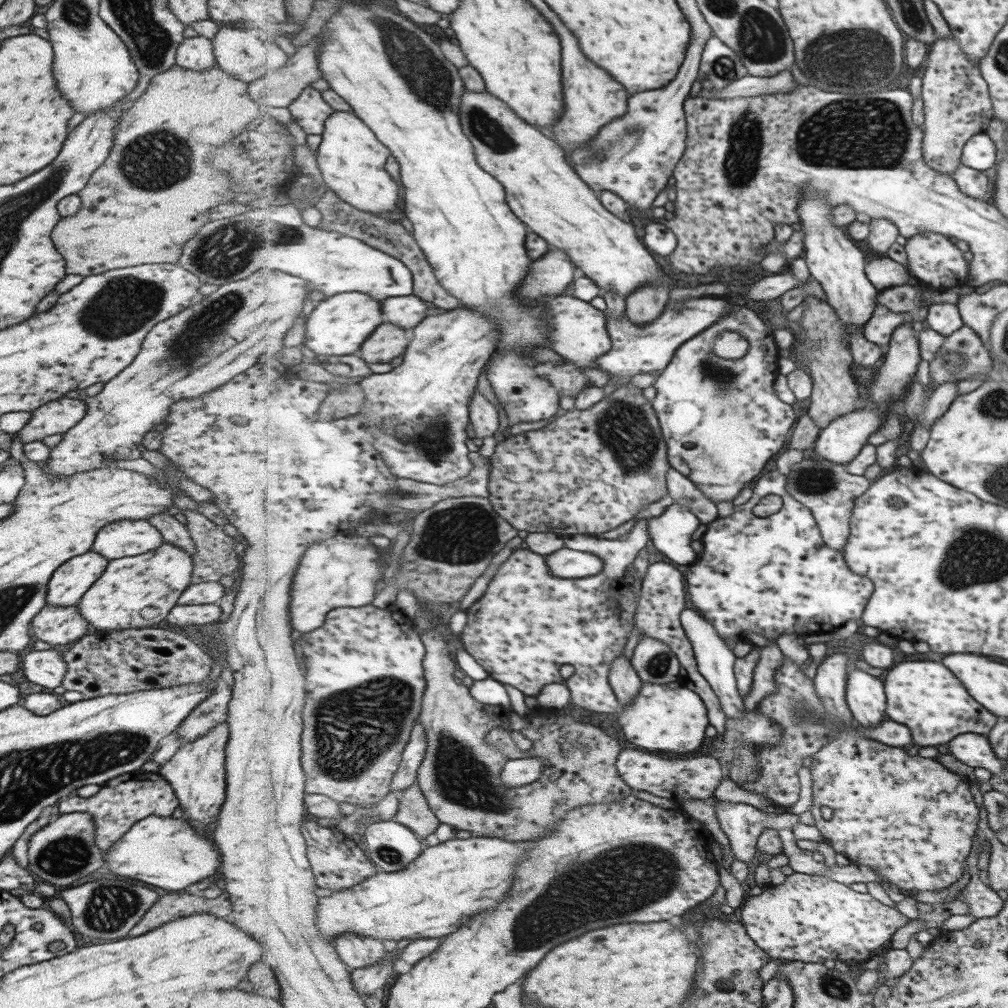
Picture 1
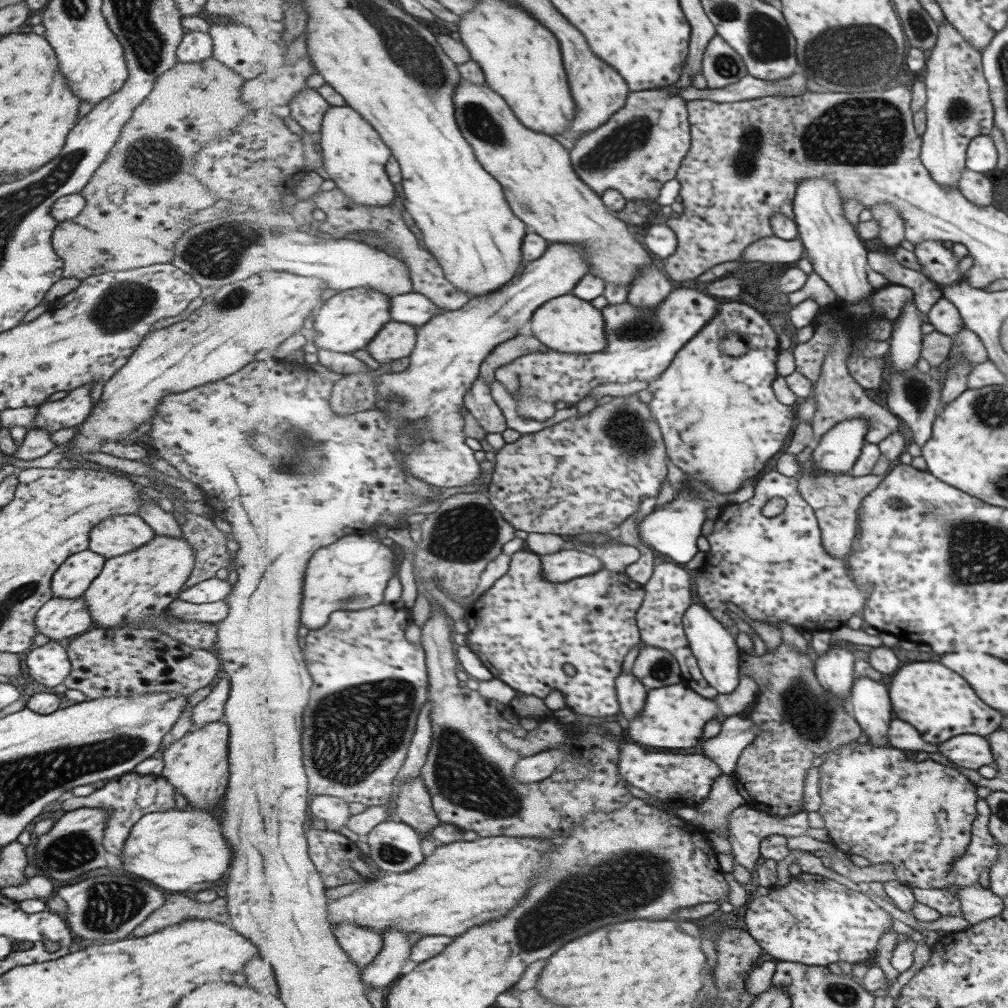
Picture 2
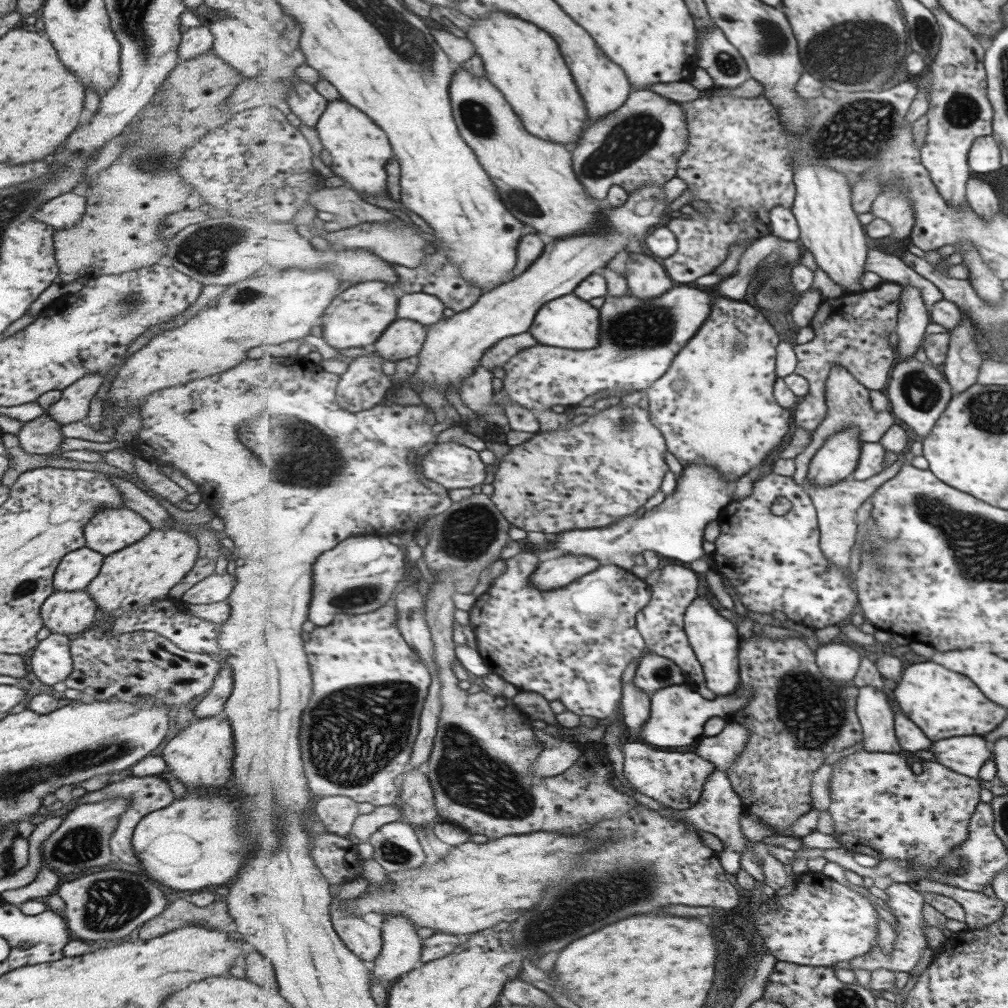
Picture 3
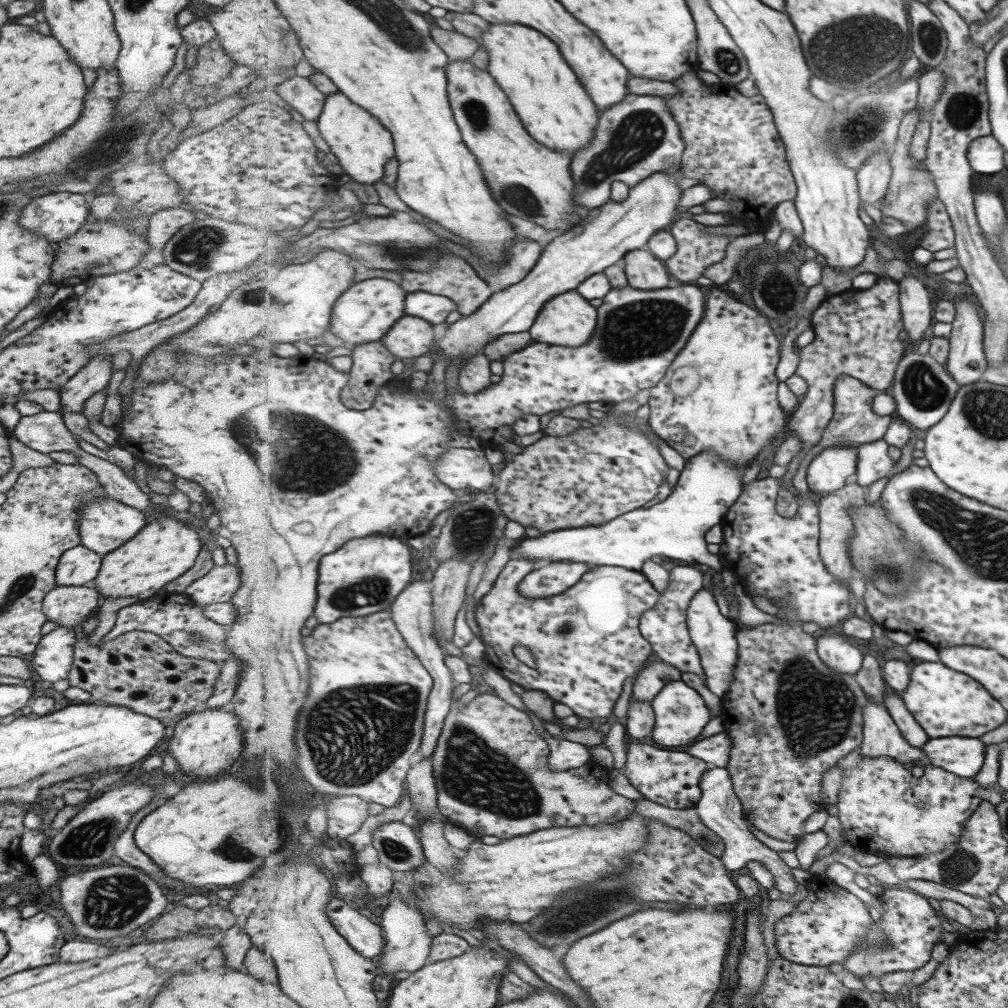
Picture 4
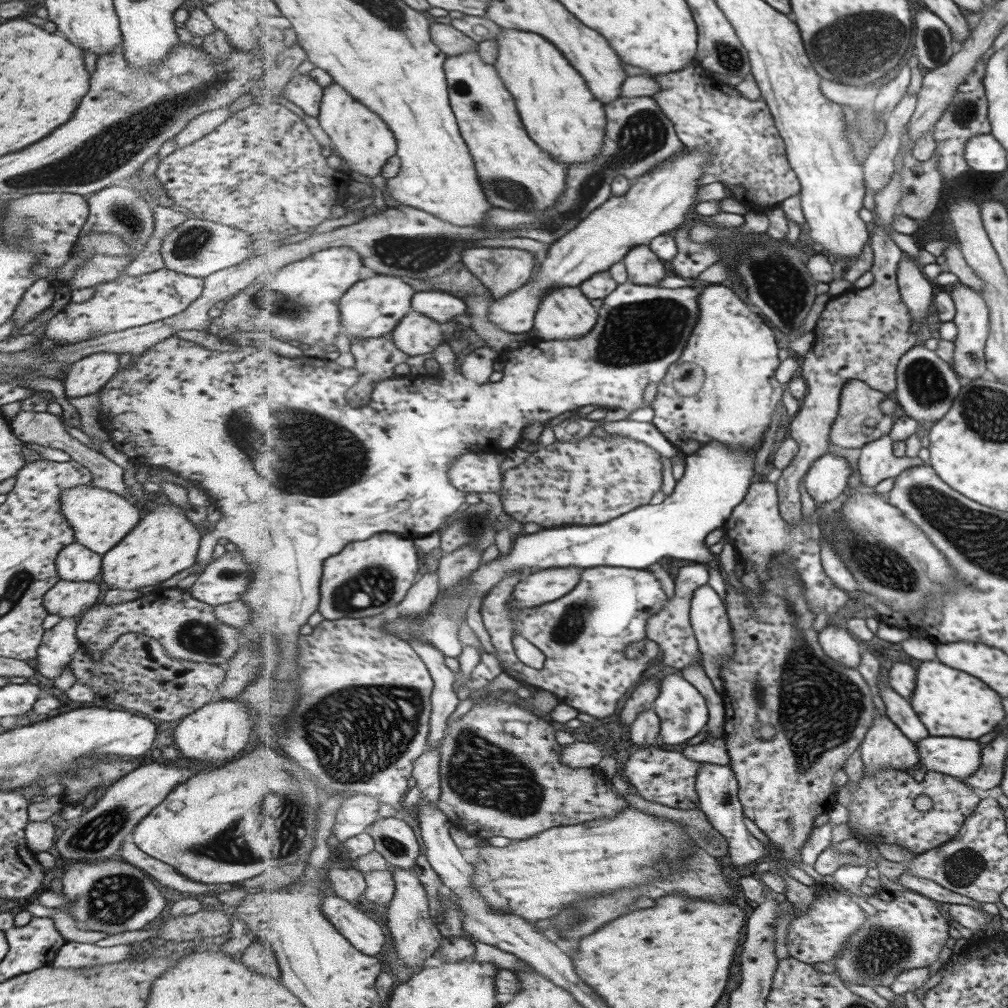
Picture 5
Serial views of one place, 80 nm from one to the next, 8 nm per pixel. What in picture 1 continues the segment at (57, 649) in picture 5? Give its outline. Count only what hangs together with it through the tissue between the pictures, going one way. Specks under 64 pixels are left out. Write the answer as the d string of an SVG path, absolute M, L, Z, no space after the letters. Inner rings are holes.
M54 649L32 650L23 658L24 677L43 688L57 688L63 680L66 664Z

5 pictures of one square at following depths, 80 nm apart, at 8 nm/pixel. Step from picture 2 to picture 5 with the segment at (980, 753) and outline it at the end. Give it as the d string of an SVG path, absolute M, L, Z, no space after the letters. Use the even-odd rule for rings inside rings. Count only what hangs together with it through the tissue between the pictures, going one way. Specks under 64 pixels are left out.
M927 736L919 742L919 754L921 762L927 766L926 770L941 772L947 776L953 776L959 780L965 780L978 770L979 744L975 740L961 740L961 738L949 738L949 736Z

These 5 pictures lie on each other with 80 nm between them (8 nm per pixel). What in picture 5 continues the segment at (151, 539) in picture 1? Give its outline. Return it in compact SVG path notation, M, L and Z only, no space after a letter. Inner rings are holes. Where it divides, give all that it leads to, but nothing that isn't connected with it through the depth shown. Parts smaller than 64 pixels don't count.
M79 485L66 488L58 496L61 515L74 532L74 541L95 554L104 555L137 524L138 505L131 504L117 493L91 485Z

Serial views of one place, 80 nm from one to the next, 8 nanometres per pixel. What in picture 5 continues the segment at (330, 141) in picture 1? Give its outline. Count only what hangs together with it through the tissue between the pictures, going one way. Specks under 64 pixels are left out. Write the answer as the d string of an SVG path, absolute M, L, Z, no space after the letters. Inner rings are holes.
M333 82L324 88L318 120L331 139L331 147L347 162L351 170L363 176L371 179L381 175L385 164L397 154L397 138L386 120L339 83Z

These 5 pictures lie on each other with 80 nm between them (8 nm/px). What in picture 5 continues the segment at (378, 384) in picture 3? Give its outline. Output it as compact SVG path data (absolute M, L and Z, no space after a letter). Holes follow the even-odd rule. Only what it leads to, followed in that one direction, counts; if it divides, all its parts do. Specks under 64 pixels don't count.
M393 334L350 340L350 352L356 361L353 368L361 376L359 382L351 386L345 398L353 408L367 407L370 404L374 385L389 378L394 379L395 366L409 362L409 355L396 345Z

